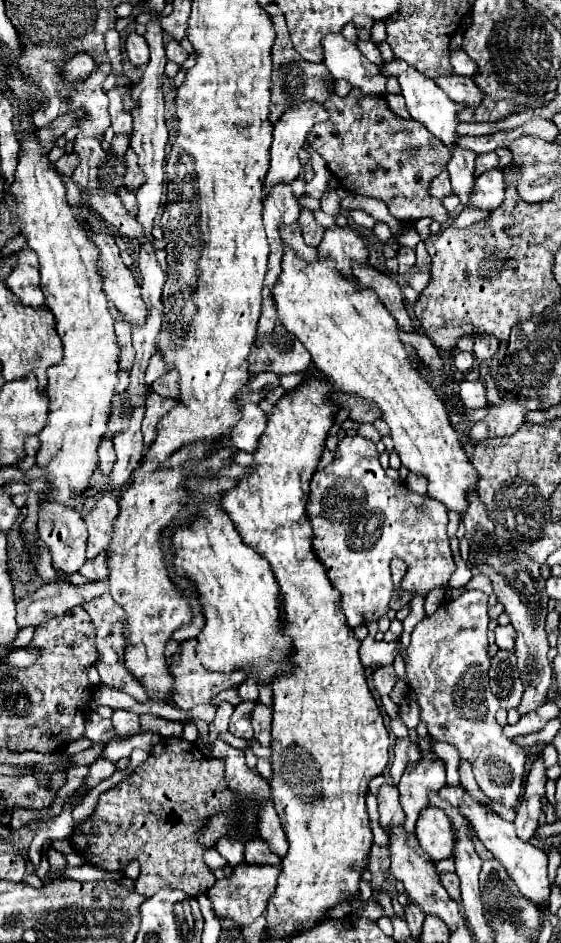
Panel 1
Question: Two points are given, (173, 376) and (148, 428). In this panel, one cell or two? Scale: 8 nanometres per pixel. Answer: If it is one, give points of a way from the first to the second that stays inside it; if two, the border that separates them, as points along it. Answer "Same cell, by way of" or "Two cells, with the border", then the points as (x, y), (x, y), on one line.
Two cells, with the border (153, 390), (157, 394), (163, 395), (164, 397), (171, 397), (177, 400)

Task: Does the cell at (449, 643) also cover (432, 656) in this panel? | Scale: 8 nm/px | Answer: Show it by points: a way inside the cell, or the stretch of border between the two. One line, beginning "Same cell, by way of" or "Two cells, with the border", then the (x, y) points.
Same cell, by way of (441, 653)

